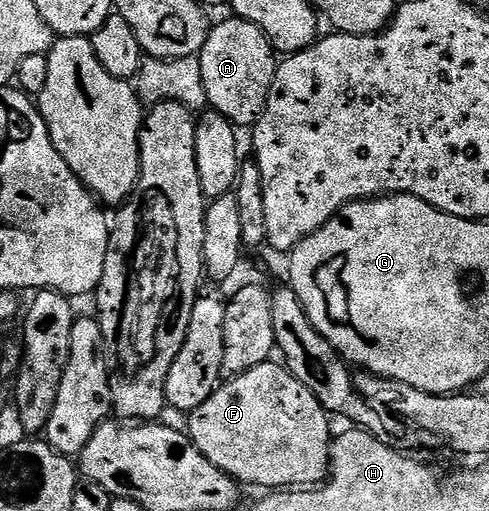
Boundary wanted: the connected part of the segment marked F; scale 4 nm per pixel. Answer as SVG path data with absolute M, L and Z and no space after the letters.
M263 363L221 382L216 392L188 415L186 434L206 461L214 461L214 465L237 484L257 483L260 487L268 487L264 489L308 489L323 483L330 474L334 430L328 424L329 413L310 389L306 389L284 365L277 363Z

